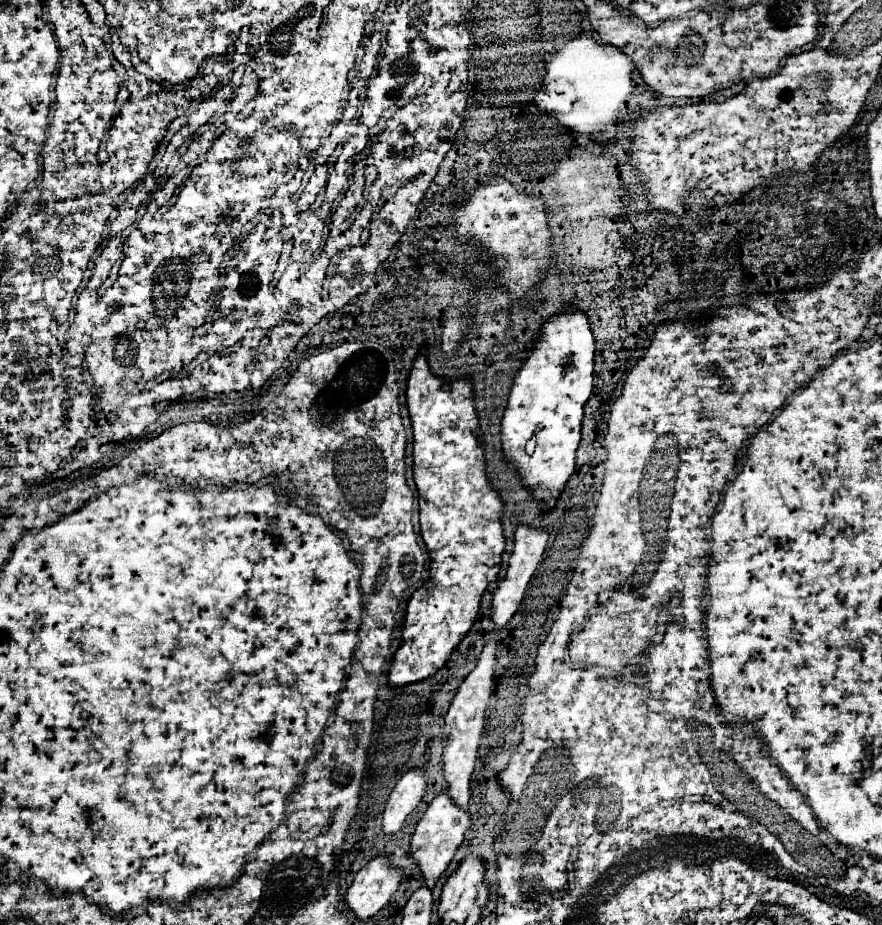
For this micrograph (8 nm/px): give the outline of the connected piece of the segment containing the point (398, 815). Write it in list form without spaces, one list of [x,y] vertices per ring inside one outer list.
[[[410,768],[408,772],[404,772],[386,802],[384,822],[382,822],[384,832],[386,834],[398,832],[406,816],[420,804],[424,794],[426,794],[426,770]]]

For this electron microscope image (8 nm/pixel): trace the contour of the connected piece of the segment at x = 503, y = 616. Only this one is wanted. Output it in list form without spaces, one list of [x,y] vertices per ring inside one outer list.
[[[520,524],[516,534],[514,534],[514,552],[510,556],[510,568],[506,572],[506,578],[504,582],[500,582],[500,586],[496,588],[494,592],[494,598],[492,598],[492,614],[490,618],[494,620],[496,626],[506,626],[506,622],[512,618],[512,614],[518,610],[522,598],[524,598],[524,590],[538,566],[538,562],[542,560],[542,554],[546,550],[546,544],[548,544],[548,538],[550,538],[550,532],[548,528],[534,528],[534,526],[528,526],[528,524]]]

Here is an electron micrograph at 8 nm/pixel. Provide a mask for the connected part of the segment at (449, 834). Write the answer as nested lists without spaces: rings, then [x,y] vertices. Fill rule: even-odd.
[[[446,792],[438,794],[430,802],[422,820],[416,824],[416,830],[414,830],[414,836],[412,836],[412,842],[410,842],[410,854],[416,858],[420,870],[426,878],[428,888],[434,888],[440,874],[448,868],[450,860],[454,858],[456,848],[464,840],[464,832],[468,830],[468,826],[470,826],[470,814],[466,810],[462,810],[460,806],[456,806],[452,802],[452,798],[446,796]]]

